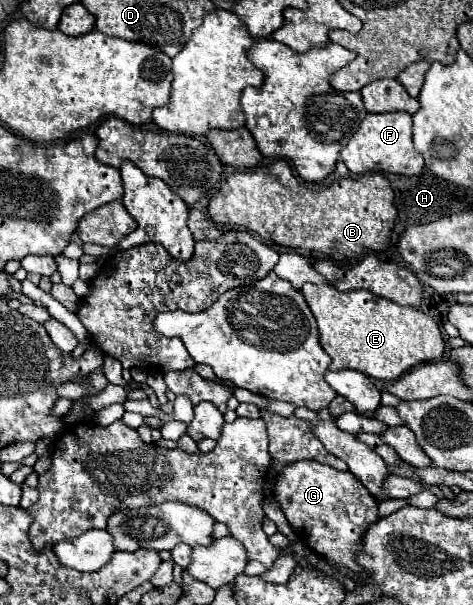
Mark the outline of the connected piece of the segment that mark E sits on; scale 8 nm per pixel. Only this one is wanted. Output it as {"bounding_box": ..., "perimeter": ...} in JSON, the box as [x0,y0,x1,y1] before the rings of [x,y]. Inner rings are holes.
{"bounding_box":[301,284,445,380],"perimeter":[[[305,284],[301,288],[319,326],[321,346],[331,356],[329,370],[359,370],[375,380],[397,380],[409,368],[441,358],[445,342],[437,322],[419,308],[399,306],[365,290],[339,292],[329,284]]]}

